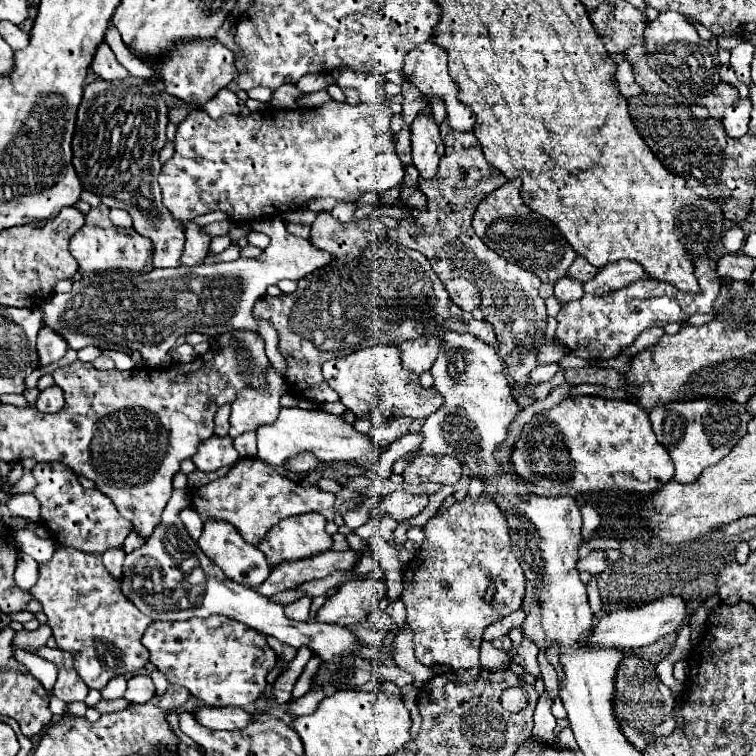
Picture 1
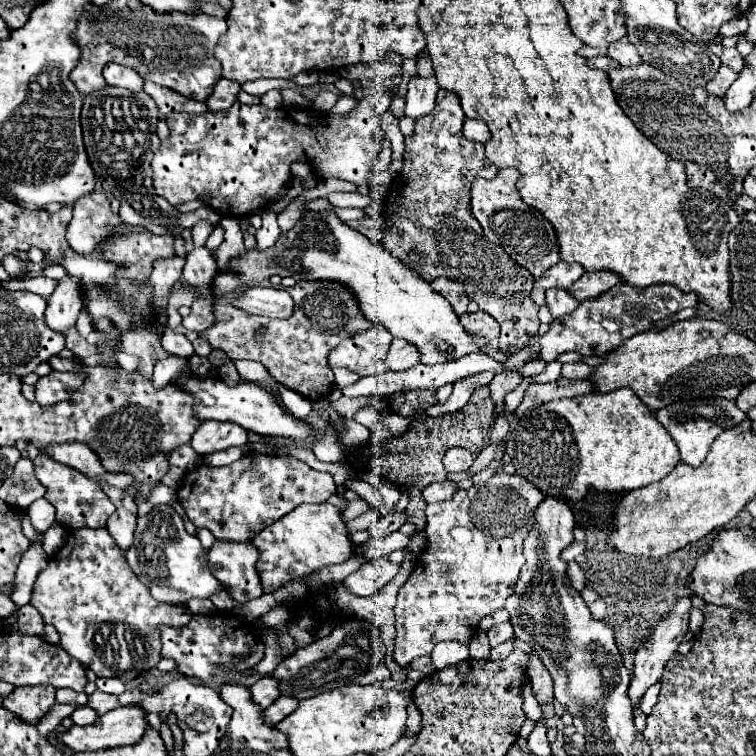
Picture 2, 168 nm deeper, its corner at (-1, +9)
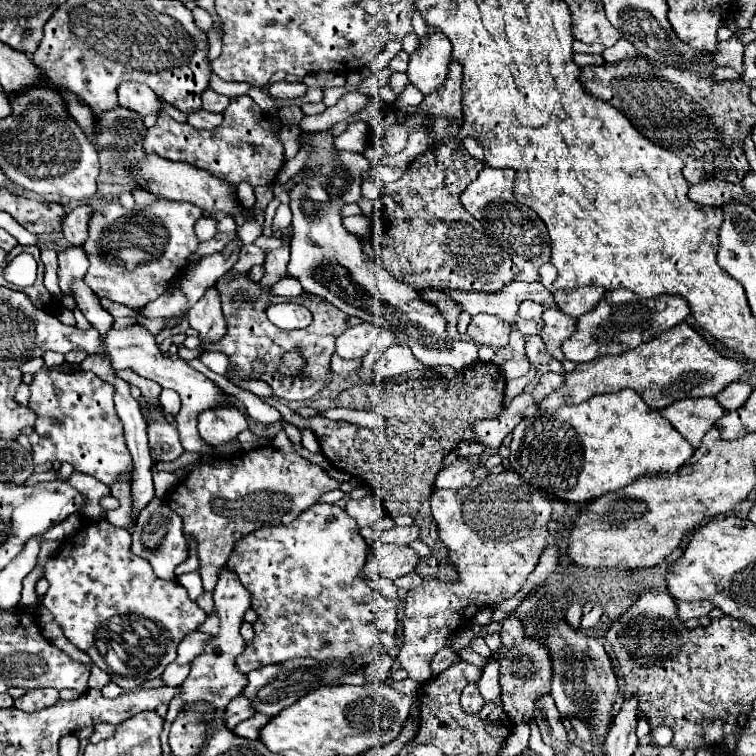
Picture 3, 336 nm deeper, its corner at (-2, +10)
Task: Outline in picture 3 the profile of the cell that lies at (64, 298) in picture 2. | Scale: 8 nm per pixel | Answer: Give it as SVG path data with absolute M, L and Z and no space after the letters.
M71 246L63 252L59 252L57 260L59 260L59 286L65 292L69 292L69 284L87 274L89 260L87 260L83 248L79 248L79 246Z

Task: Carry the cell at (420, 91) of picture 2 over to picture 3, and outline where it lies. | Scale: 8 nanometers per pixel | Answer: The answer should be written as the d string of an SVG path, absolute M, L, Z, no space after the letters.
M427 28L427 40L419 42L417 50L411 54L407 76L423 92L429 94L447 78L447 68L451 62L451 42L443 32Z

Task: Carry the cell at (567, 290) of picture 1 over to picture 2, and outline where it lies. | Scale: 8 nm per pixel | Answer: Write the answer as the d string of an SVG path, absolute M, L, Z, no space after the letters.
M548 289L546 291L546 305L550 307L552 317L560 319L578 307L578 299L570 297L568 289Z

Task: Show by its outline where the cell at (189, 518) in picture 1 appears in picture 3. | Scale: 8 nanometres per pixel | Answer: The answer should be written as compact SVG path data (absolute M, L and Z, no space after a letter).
M199 569L178 576L177 581L186 588L189 598L193 601L204 592Z

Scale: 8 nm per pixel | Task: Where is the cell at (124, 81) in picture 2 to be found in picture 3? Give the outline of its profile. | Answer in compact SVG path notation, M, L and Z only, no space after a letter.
M125 82L119 86L119 104L123 108L131 108L133 112L139 112L139 116L157 116L163 108L163 102L151 88L139 82Z

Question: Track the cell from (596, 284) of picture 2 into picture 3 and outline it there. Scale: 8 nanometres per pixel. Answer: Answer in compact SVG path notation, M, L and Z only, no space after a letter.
M583 286L583 288L575 288L575 290L553 292L555 304L559 306L559 310L563 310L567 316L571 316L575 320L581 314L595 308L595 304L603 298L603 294L605 294L605 290L597 288L597 286Z

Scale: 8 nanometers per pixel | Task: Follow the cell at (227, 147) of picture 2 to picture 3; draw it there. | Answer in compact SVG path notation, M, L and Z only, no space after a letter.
M235 96L223 112L225 120L215 130L197 130L189 124L179 124L167 114L159 114L155 126L147 130L145 154L157 154L167 160L187 162L197 168L209 170L221 180L237 186L239 182L249 182L251 186L273 184L279 170L283 168L283 146L279 138L273 136L273 118L263 114L251 96Z

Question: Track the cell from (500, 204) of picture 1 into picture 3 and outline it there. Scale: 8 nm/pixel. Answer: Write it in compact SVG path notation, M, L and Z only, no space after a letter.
M485 166L479 172L477 180L473 180L467 186L467 190L461 194L461 204L471 216L475 216L483 224L485 232L497 238L499 244L509 252L513 264L517 266L515 280L535 282L541 278L539 268L551 258L549 236L547 236L547 228L541 222L541 218L531 208L515 200L513 182L515 182L515 172L511 168L497 170L497 168Z

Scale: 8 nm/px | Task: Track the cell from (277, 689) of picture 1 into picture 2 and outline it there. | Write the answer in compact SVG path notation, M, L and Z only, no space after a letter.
M260 677L252 687L250 687L250 693L254 697L254 701L262 707L268 707L274 703L274 699L280 697L280 685L278 685L278 679L274 677Z

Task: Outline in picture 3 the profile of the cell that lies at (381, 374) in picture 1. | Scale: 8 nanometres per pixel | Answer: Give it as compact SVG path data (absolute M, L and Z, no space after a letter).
M361 322L357 326L347 328L337 338L337 354L341 358L363 358L379 338L381 328L369 322Z

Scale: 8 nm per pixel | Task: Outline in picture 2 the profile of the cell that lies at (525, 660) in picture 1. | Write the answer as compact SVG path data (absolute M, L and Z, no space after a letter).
M532 651L530 653L530 661L526 665L526 673L532 681L534 687L534 695L538 699L538 703L552 703L554 695L552 695L552 677L550 673L546 673L546 669L542 669L542 661L538 661L538 655Z

